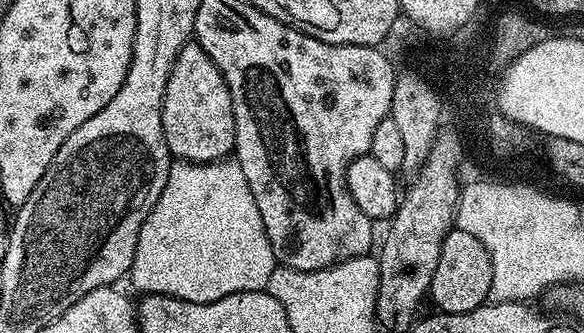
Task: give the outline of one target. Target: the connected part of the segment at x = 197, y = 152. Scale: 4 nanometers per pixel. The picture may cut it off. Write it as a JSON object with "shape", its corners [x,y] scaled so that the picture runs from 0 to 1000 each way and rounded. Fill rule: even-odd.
{"shape":[[[324,129],[305,153],[305,177],[291,213],[291,237],[284,249],[284,285],[277,297],[277,393],[284,405],[288,447],[296,474],[330,489],[382,483],[404,444],[404,384],[401,381],[401,321],[394,297],[394,273],[380,213],[346,153],[346,141]]]}

